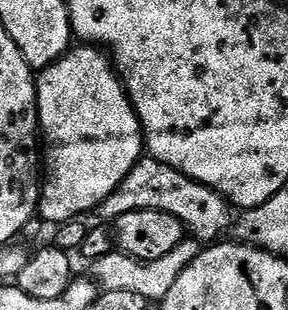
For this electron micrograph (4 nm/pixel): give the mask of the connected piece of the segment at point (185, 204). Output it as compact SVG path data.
M153 158L140 159L136 166L132 166L128 178L124 178L124 182L120 182L120 186L116 186L116 190L108 194L108 198L104 198L104 202L96 209L96 216L102 222L117 222L124 214L132 214L136 210L160 210L180 218L187 233L199 242L214 242L225 237L222 235L225 232L227 235L232 224L232 205L225 196Z

